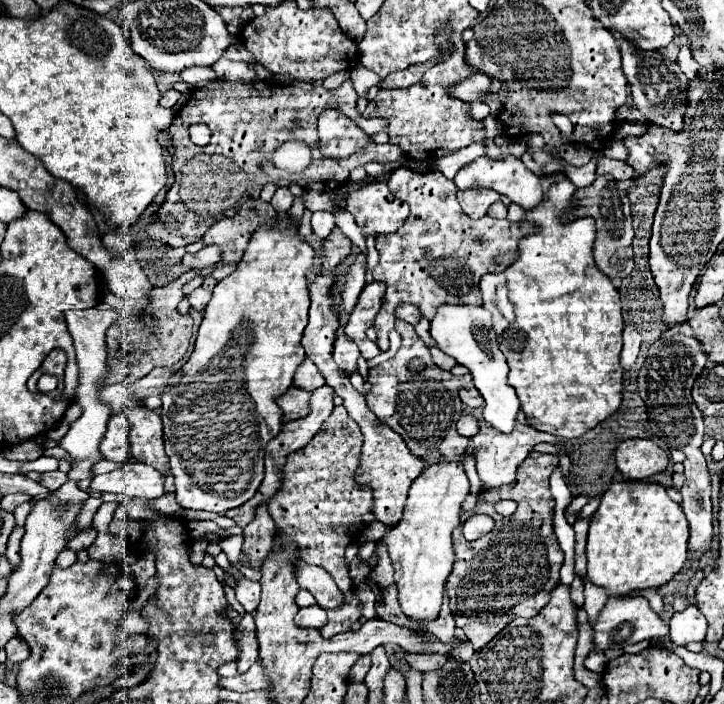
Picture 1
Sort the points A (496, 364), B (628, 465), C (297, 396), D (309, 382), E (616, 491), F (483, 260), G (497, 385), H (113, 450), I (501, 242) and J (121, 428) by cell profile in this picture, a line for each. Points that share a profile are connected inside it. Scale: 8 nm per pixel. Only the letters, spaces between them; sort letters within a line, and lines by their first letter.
A G
B
C
D
E
F I
H J

